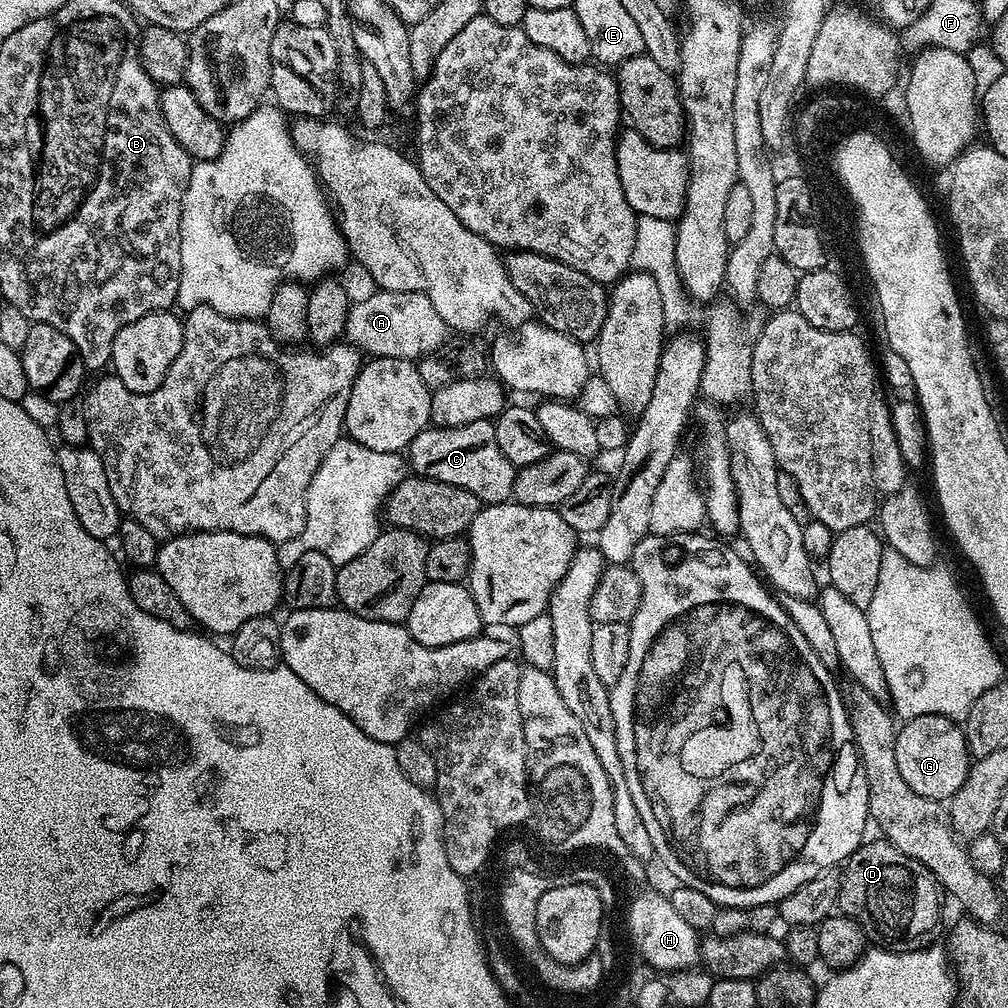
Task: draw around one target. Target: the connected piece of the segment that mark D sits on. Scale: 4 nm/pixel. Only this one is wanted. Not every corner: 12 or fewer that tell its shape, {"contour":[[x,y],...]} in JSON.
{"contour":[[883,838],[843,865],[839,911],[885,952],[929,947],[940,883]]}

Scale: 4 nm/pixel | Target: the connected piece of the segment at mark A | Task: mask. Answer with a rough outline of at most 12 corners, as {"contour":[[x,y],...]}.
{"contour":[[372,290],[344,336],[375,358],[419,361],[450,329],[425,292]]}

